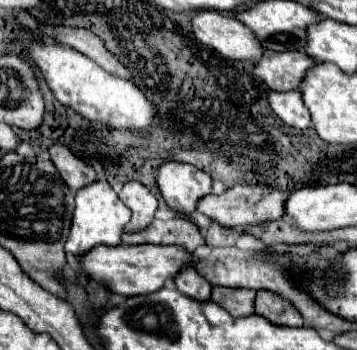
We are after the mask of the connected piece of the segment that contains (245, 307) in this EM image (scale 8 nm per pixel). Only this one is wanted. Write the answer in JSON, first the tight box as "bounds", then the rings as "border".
{"bounds":[211,288,255,318],"border":[[[213,288],[211,300],[215,300],[215,304],[225,308],[231,316],[241,318],[241,316],[251,316],[253,314],[255,292],[251,292],[251,290],[235,290],[235,288]]]}

